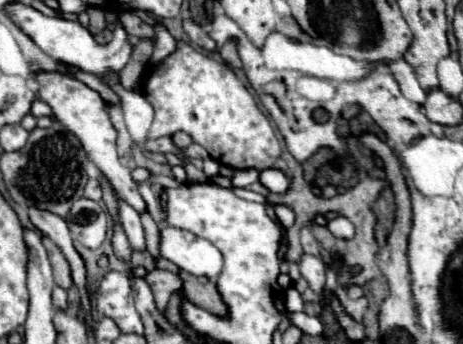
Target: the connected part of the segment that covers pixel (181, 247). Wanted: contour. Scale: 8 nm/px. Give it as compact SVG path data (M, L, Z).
M153 208L151 214L161 234L161 242L159 242L161 256L171 260L173 264L177 264L181 270L189 274L207 276L215 280L223 264L221 252L209 240L167 224L161 210Z

